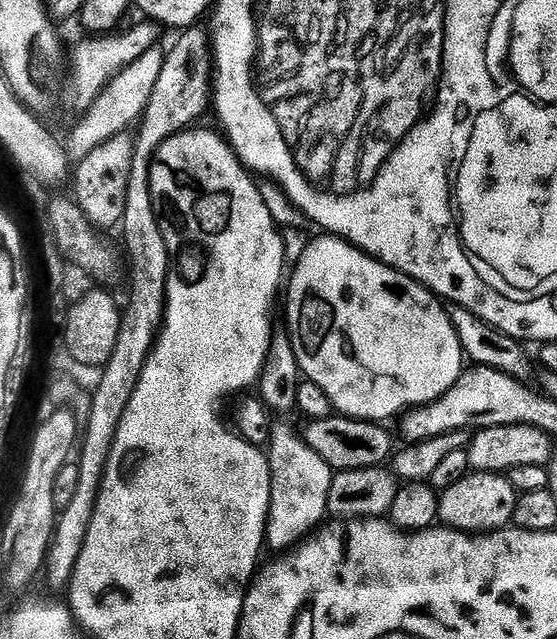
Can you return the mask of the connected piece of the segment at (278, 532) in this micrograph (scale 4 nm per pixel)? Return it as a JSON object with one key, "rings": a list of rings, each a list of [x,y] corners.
{"rings":[[[286,332],[274,334],[272,347],[259,382],[260,400],[277,416],[273,422],[272,437],[269,440],[267,456],[272,475],[271,503],[266,525],[266,544],[285,553],[296,548],[303,540],[314,534],[328,516],[328,497],[335,471],[305,442],[302,434],[295,431],[287,419],[297,410],[298,387],[301,372],[293,341]]]}

